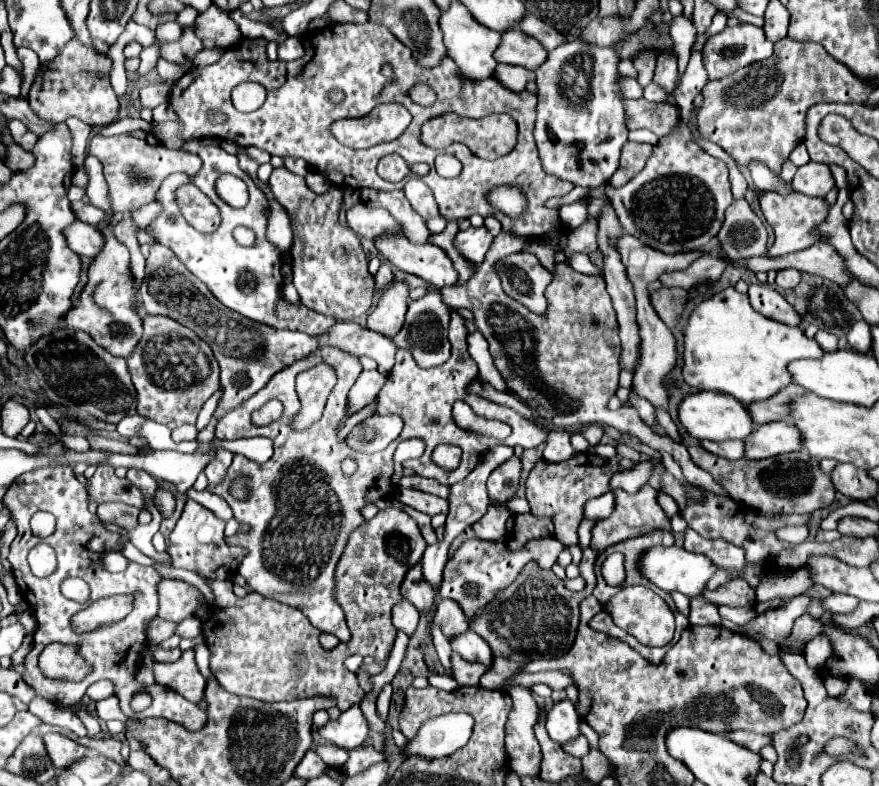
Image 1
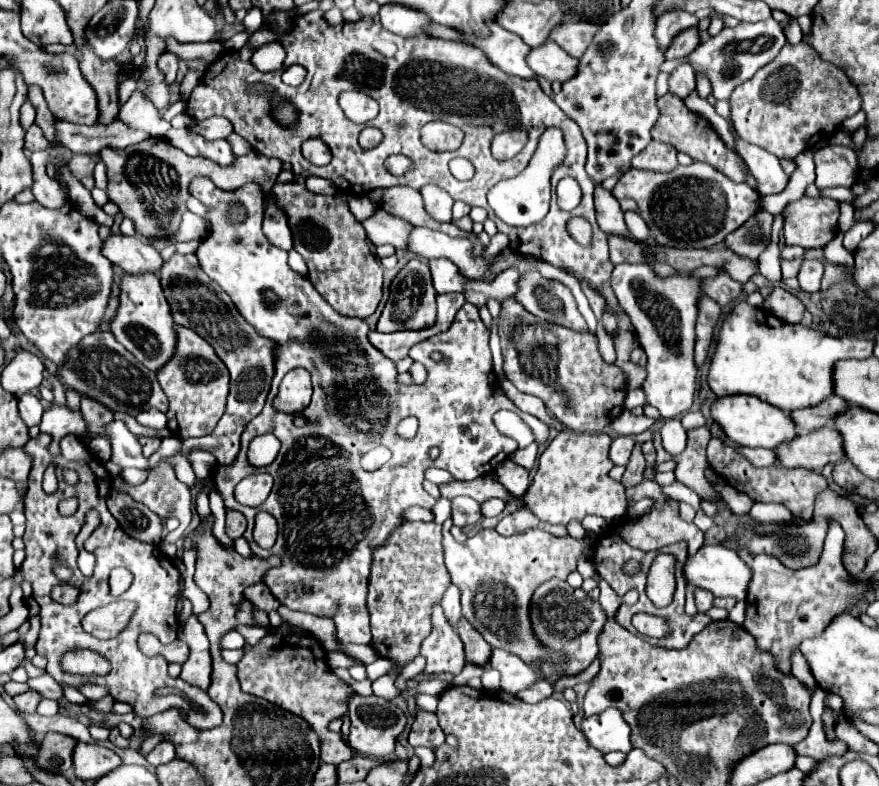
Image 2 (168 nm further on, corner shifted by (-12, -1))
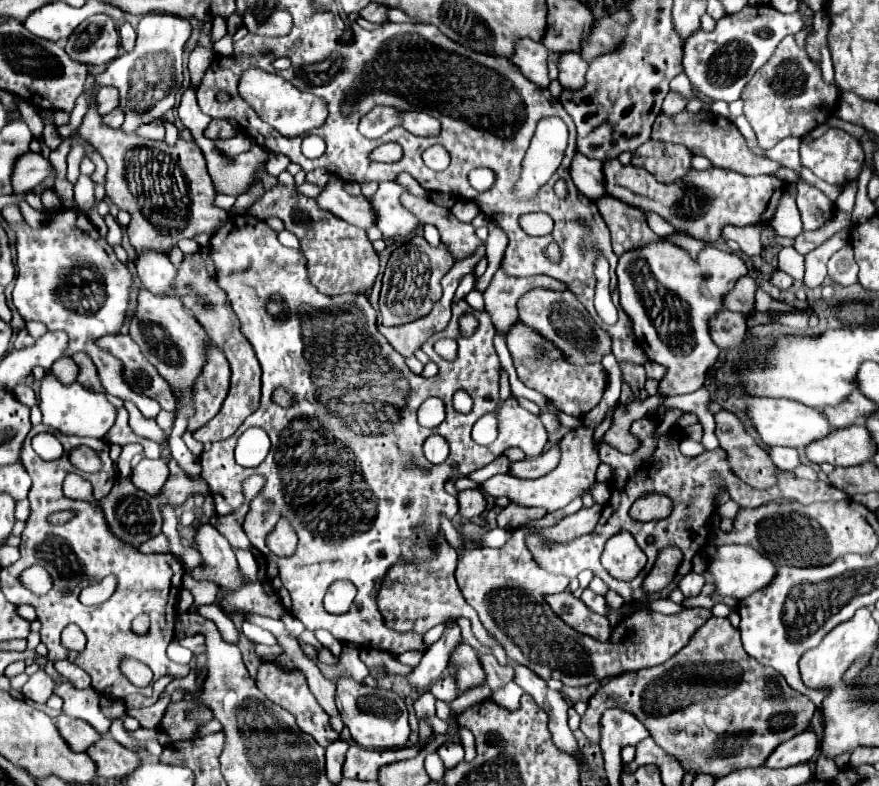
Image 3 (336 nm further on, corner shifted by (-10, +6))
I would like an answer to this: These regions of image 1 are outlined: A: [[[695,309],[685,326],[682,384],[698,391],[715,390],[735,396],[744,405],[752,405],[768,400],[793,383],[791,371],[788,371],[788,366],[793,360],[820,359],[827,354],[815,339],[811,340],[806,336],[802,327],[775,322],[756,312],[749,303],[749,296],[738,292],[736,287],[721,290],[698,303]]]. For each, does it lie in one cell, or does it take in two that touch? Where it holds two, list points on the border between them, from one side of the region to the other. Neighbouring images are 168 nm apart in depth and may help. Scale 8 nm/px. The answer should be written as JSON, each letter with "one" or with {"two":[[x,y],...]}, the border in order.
{"A":"one"}

